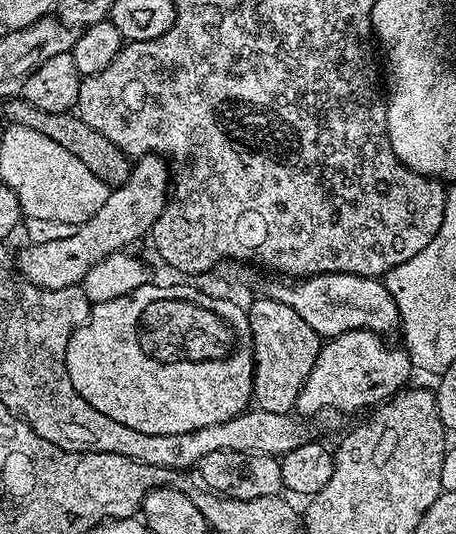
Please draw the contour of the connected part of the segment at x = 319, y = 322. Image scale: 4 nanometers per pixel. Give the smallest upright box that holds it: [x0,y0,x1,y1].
[287,272,398,338]

